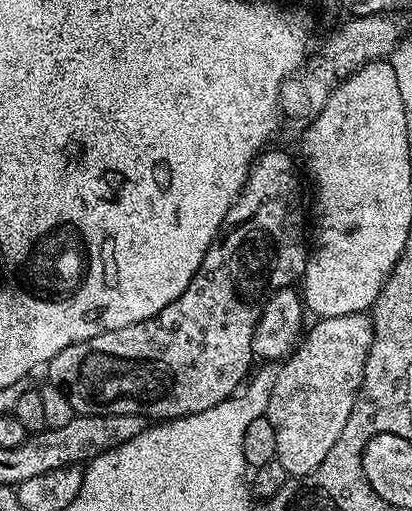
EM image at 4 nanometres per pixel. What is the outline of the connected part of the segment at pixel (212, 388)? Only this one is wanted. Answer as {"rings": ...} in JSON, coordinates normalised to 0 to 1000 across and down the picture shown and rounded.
{"rings":[[[643,292],[614,317],[587,376],[573,386],[573,397],[558,407],[558,415],[549,415],[544,434],[534,440],[534,456],[510,477],[500,501],[490,501],[490,517],[481,524],[481,532],[471,532],[461,556],[451,556],[451,564],[442,571],[442,579],[432,579],[432,587],[403,595],[403,603],[393,603],[393,611],[383,611],[335,634],[306,634],[306,642],[277,642],[277,650],[248,650],[248,658],[228,658],[218,665],[170,673],[170,681],[150,681],[150,689],[141,689],[141,697],[121,703],[112,718],[114,746],[131,759],[141,759],[150,767],[150,775],[160,775],[160,783],[170,783],[170,798],[180,798],[187,810],[333,810],[354,822],[369,822],[369,818],[379,818],[376,822],[442,822],[464,810],[502,810],[510,798],[551,789],[561,781],[553,777],[580,759],[583,746],[600,736],[602,722],[609,720],[612,708],[617,710],[612,667],[631,614],[641,607],[641,593],[655,575],[650,550],[660,544],[658,566],[663,569],[716,562],[738,542],[738,526],[752,495],[750,476],[738,476],[738,387],[728,382],[728,348],[718,342],[718,325],[694,295],[660,292]]]}

